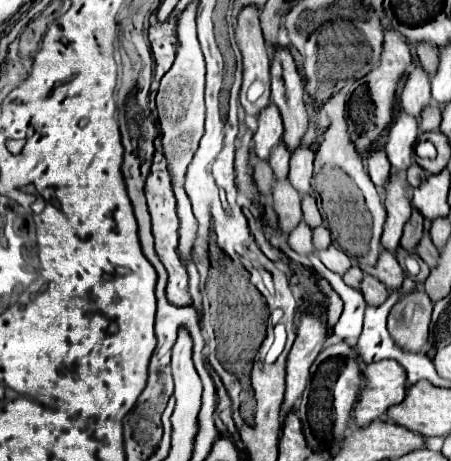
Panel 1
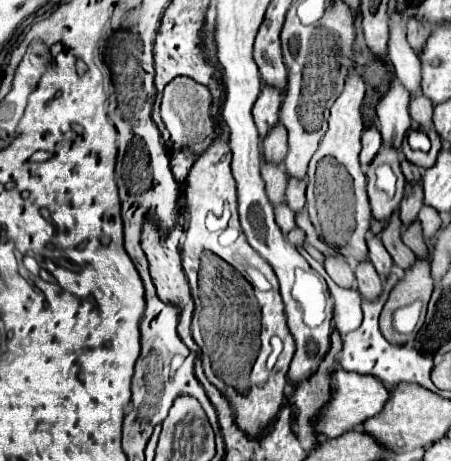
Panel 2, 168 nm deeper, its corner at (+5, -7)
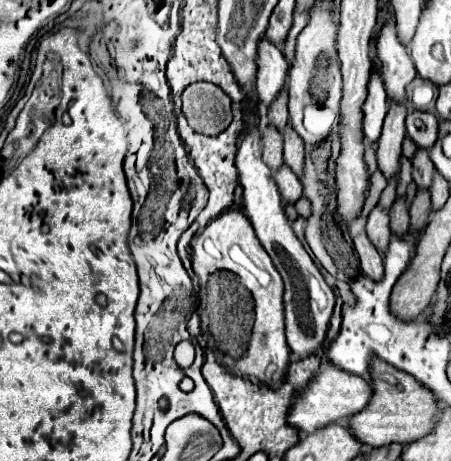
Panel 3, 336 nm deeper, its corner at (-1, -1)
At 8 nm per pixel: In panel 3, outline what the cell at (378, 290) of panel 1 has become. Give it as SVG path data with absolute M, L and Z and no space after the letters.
M360 233L354 237L354 249L360 257L360 267L366 277L372 281L380 281L384 277L384 265L382 265L382 255L376 251L376 247L368 241L366 233Z

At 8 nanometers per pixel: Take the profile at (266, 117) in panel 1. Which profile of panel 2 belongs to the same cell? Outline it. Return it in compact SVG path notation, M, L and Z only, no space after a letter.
M262 87L258 101L254 103L252 115L254 115L254 123L260 131L260 137L266 137L268 131L278 123L278 111L282 105L282 91L278 91L276 87Z

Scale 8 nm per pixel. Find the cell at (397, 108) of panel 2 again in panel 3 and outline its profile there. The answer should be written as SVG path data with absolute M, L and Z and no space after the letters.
M390 19L382 27L376 53L382 63L382 81L388 93L388 101L406 103L406 87L418 77L418 73L408 49L404 49L404 45L400 45L396 37L394 19Z

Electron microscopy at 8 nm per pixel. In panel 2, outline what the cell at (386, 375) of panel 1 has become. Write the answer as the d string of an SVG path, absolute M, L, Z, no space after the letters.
M336 365L332 371L332 391L334 391L332 399L320 409L318 419L314 423L316 435L324 435L328 439L342 435L344 431L350 431L356 425L362 425L366 419L380 413L384 403L388 401L388 389L378 379L374 379L372 375L344 371L340 365Z

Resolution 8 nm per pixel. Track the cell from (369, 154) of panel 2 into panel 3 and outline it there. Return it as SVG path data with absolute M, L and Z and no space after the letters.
M372 73L372 77L370 77L368 99L362 109L364 109L364 135L370 141L370 145L376 145L382 135L384 117L388 111L388 97L384 93L384 85L382 85L378 73Z

